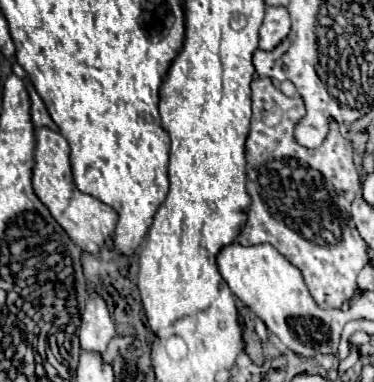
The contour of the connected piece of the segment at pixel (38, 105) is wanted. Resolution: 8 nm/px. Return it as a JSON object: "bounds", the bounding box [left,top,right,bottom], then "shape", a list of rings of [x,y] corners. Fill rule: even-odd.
{"bounds":[25,80,57,130],"shape":[[[25,80],[25,82],[27,82],[27,88],[29,88],[29,96],[31,96],[31,116],[33,116],[35,126],[37,126],[37,128],[47,126],[47,128],[51,128],[51,130],[57,130],[57,124],[51,120],[51,116],[49,116],[49,112],[47,112],[47,108],[45,108],[43,100],[39,98],[39,94],[35,92],[35,88],[31,86],[29,80]]]}

